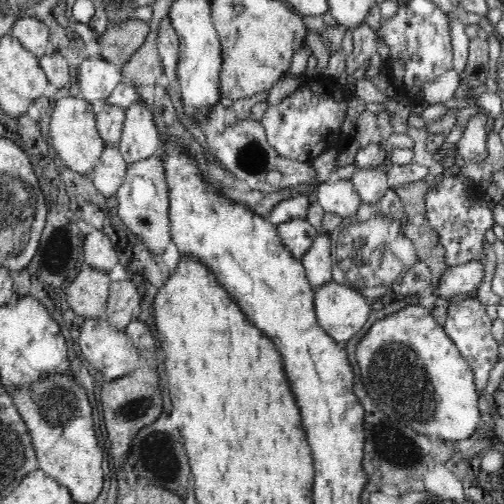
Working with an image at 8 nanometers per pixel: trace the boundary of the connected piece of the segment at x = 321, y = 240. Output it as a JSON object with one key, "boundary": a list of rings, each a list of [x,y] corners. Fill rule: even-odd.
{"boundary":[[[329,234],[316,235],[311,248],[300,258],[304,265],[306,277],[313,288],[319,288],[325,283],[331,282],[332,278],[332,252],[330,251]]]}

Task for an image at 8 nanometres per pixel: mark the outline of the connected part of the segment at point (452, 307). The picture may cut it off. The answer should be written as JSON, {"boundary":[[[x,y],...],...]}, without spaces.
{"boundary":[[[479,299],[475,301],[462,300],[457,304],[450,304],[447,307],[446,320],[443,329],[445,333],[454,341],[457,349],[462,353],[462,357],[468,361],[473,368],[476,391],[478,395],[484,396],[484,388],[488,384],[490,370],[499,361],[499,343],[492,337],[490,328],[494,321],[488,317],[485,306]]]}

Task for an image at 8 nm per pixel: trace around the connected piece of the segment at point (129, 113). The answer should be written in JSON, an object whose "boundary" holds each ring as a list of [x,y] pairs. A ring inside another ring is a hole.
{"boundary":[[[140,96],[125,110],[125,119],[118,144],[127,164],[140,162],[160,151],[160,134],[154,121],[154,106]]]}

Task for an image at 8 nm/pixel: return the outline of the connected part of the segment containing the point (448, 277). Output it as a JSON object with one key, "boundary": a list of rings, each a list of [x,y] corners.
{"boundary":[[[477,261],[448,267],[440,277],[437,296],[449,299],[462,293],[476,292],[484,276],[484,264]]]}

